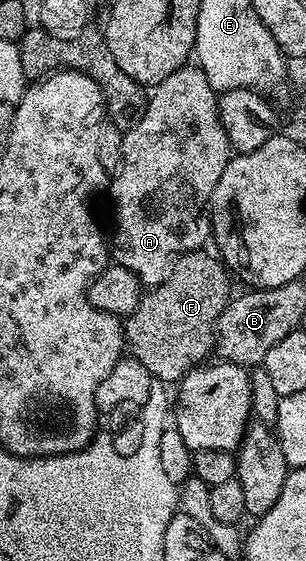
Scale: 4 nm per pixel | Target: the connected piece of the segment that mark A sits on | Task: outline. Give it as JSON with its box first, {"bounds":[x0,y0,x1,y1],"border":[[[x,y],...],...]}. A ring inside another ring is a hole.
{"bounds":[110,66,230,286],"border":[[[185,66],[177,70],[174,74],[170,74],[170,78],[166,78],[162,81],[161,84],[155,85],[151,89],[148,104],[144,107],[144,113],[142,114],[142,118],[139,120],[138,123],[132,125],[131,128],[127,129],[124,132],[124,137],[122,138],[122,158],[120,159],[120,164],[116,168],[114,175],[111,177],[110,180],[110,188],[112,184],[112,212],[116,215],[116,245],[113,243],[110,248],[110,256],[115,263],[121,264],[122,267],[125,267],[126,270],[132,271],[136,276],[139,277],[141,285],[144,286],[155,286],[161,284],[164,281],[165,276],[168,275],[170,271],[170,265],[175,261],[177,256],[182,256],[186,252],[194,252],[205,247],[204,244],[207,242],[209,243],[210,240],[210,220],[209,217],[206,215],[206,209],[212,203],[212,195],[214,194],[214,186],[218,186],[218,178],[222,178],[222,170],[226,170],[226,166],[228,165],[230,159],[230,145],[228,143],[228,139],[226,138],[226,130],[222,126],[222,122],[220,121],[220,101],[218,99],[218,93],[215,88],[210,86],[210,82],[206,78],[206,74],[204,71],[201,70],[199,66]]]}

